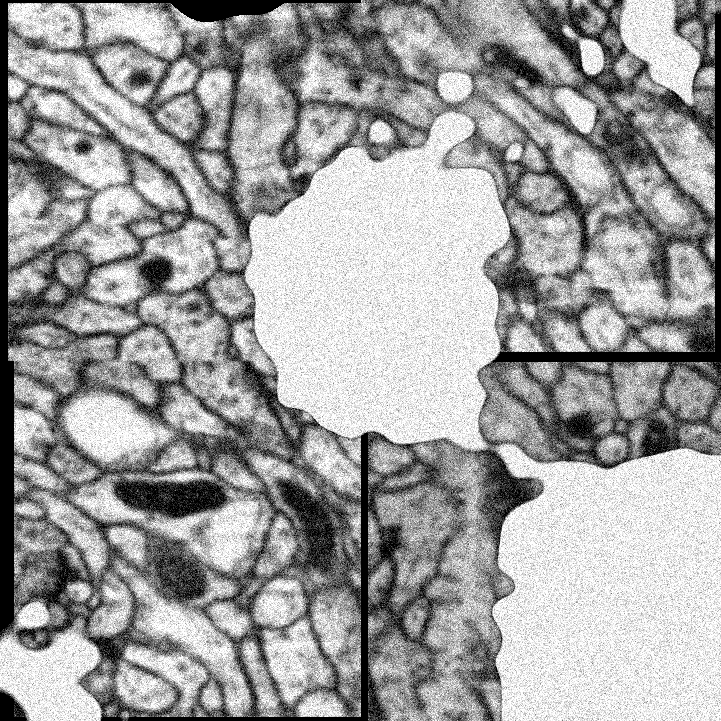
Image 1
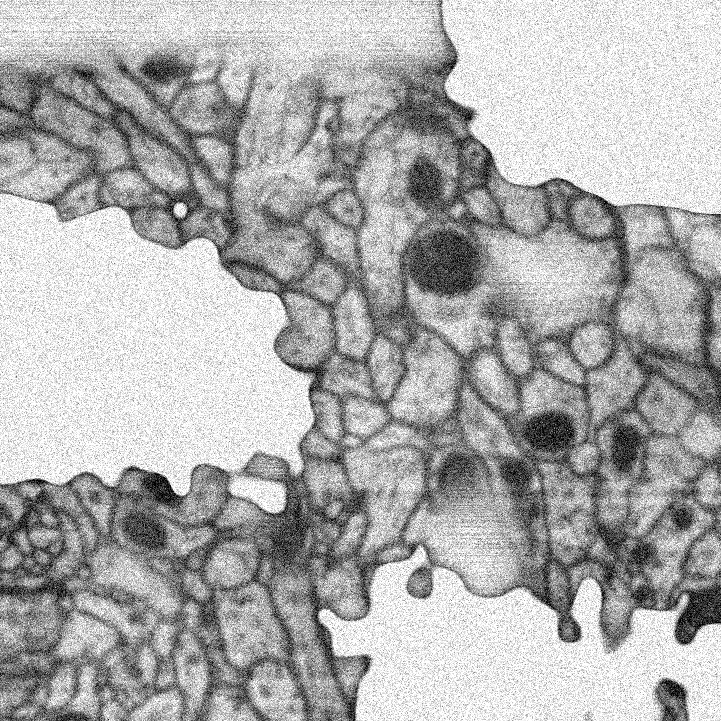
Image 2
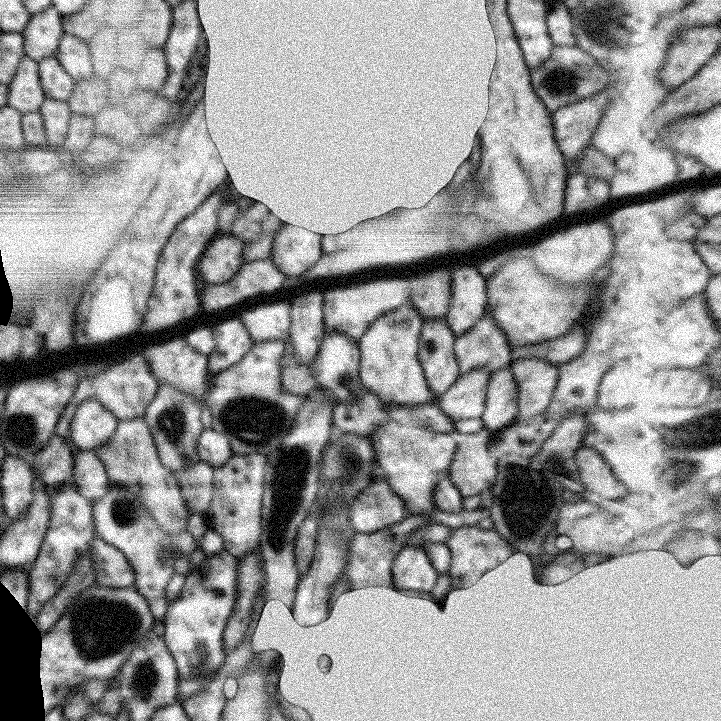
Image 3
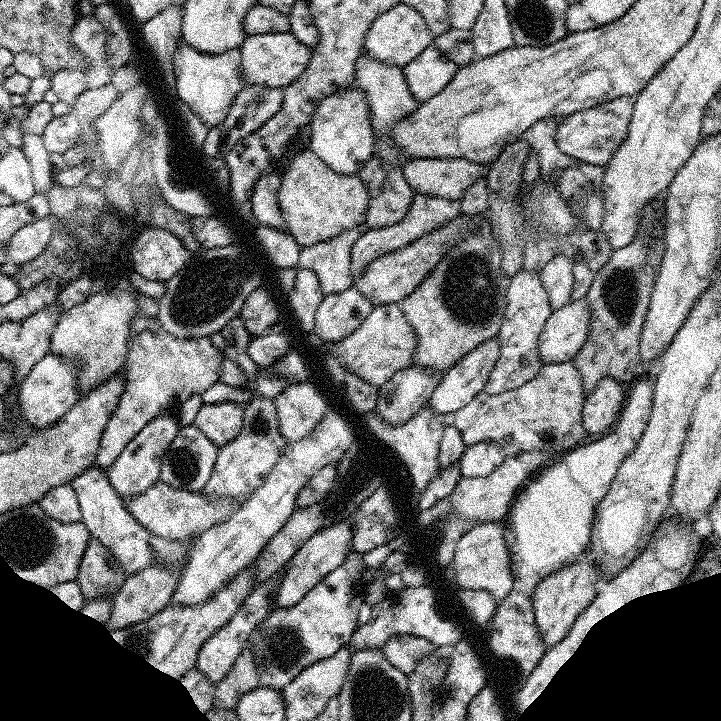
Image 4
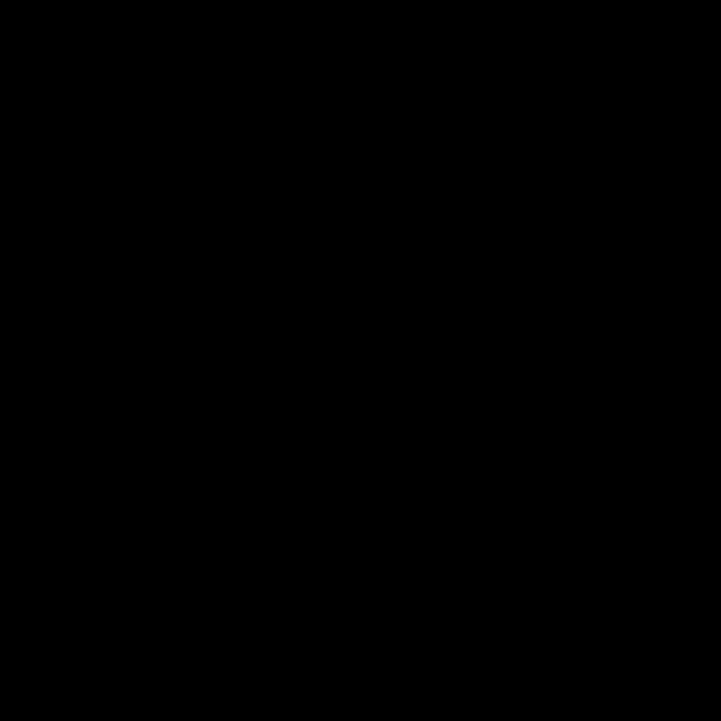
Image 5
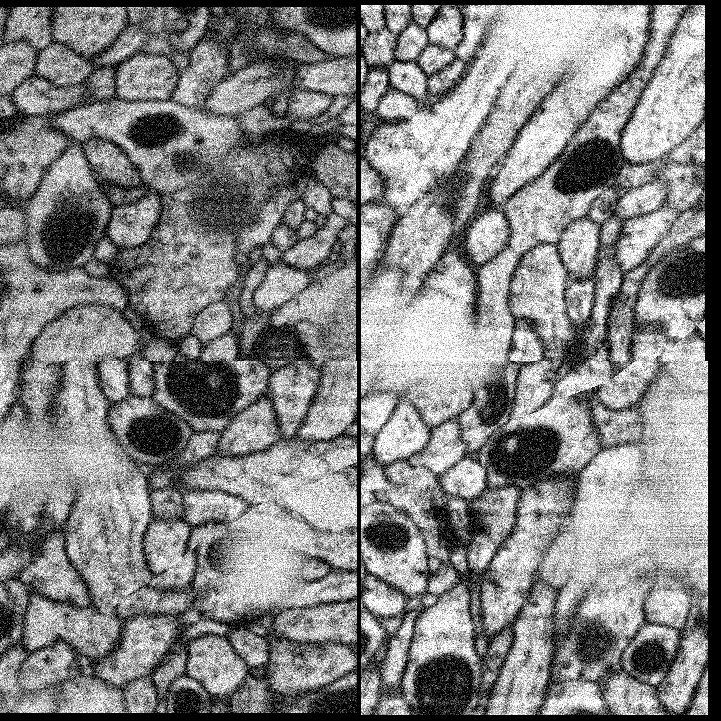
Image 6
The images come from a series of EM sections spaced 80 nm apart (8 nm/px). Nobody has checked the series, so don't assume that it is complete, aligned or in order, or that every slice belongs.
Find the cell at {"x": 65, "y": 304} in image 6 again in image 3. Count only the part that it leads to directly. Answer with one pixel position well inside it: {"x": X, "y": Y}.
{"x": 480, "y": 562}

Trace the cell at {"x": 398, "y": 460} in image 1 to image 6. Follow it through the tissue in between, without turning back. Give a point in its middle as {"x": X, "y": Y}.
{"x": 14, "y": 62}

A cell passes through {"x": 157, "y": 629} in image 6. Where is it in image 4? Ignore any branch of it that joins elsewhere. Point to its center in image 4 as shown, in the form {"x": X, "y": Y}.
{"x": 342, "y": 139}

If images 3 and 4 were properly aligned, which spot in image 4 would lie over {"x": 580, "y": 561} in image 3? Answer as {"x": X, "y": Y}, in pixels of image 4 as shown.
{"x": 132, "y": 285}

